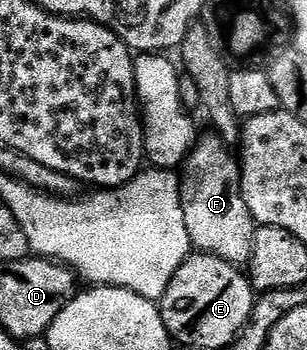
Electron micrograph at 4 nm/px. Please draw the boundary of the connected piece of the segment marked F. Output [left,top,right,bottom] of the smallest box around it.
[179,132,256,267]

